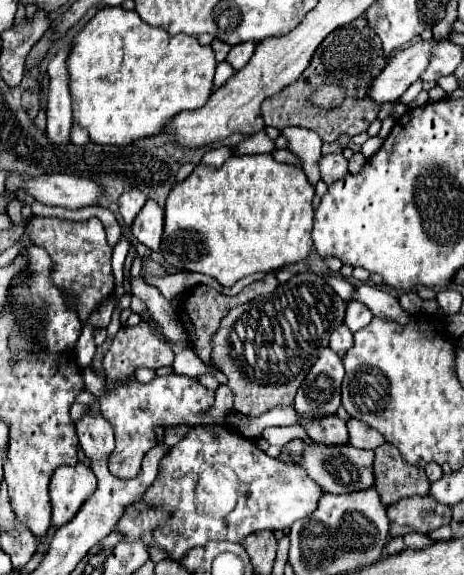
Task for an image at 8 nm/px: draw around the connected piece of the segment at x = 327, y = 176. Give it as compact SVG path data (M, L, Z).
M334 153L334 155L324 155L320 159L320 173L326 185L332 185L334 181L342 179L348 173L348 161L342 153Z

